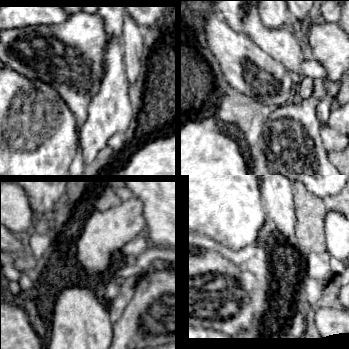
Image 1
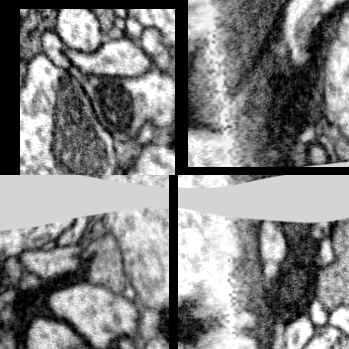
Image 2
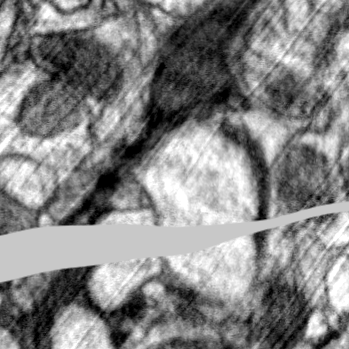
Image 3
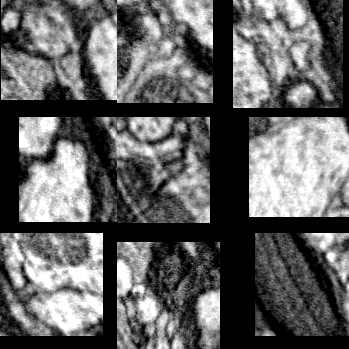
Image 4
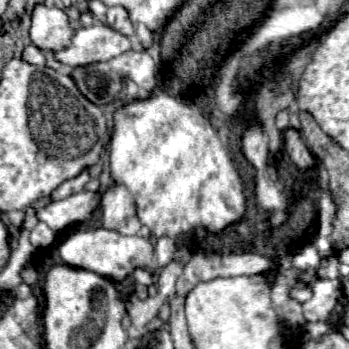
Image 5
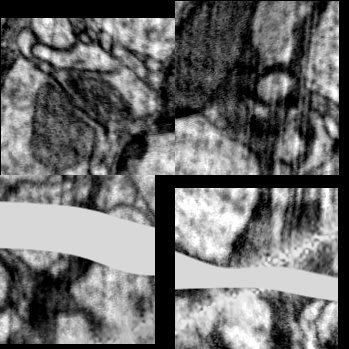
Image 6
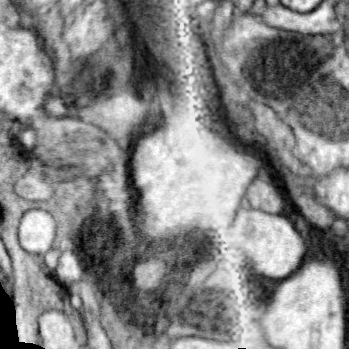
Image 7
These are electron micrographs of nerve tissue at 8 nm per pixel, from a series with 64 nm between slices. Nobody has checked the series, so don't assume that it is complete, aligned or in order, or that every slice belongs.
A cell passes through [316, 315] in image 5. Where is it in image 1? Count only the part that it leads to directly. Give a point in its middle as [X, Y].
[319, 264]

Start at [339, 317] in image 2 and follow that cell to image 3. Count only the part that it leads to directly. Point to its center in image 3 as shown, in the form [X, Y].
[343, 288]

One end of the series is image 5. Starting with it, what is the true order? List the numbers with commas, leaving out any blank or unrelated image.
5, 2, 6, 4, 7, 3, 1

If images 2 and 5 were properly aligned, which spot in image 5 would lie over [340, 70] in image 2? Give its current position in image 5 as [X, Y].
[320, 78]

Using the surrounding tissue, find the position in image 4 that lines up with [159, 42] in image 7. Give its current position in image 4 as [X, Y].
[274, 306]

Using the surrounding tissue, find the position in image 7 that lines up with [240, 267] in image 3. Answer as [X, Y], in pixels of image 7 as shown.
[153, 218]

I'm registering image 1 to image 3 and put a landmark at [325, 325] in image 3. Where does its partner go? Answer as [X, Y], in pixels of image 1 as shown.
[326, 265]

